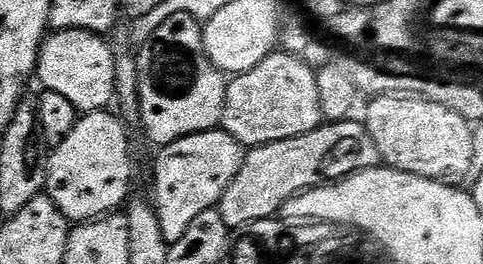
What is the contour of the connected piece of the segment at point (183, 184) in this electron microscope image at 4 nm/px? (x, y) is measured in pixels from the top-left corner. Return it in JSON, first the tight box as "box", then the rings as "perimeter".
{"box":[153,127,245,243],"perimeter":[[[220,127],[177,139],[162,146],[158,153],[153,204],[157,219],[161,219],[161,231],[170,243],[189,231],[189,223],[193,223],[201,211],[218,206],[221,195],[225,195],[229,183],[233,183],[237,171],[241,171],[245,147]]]}

